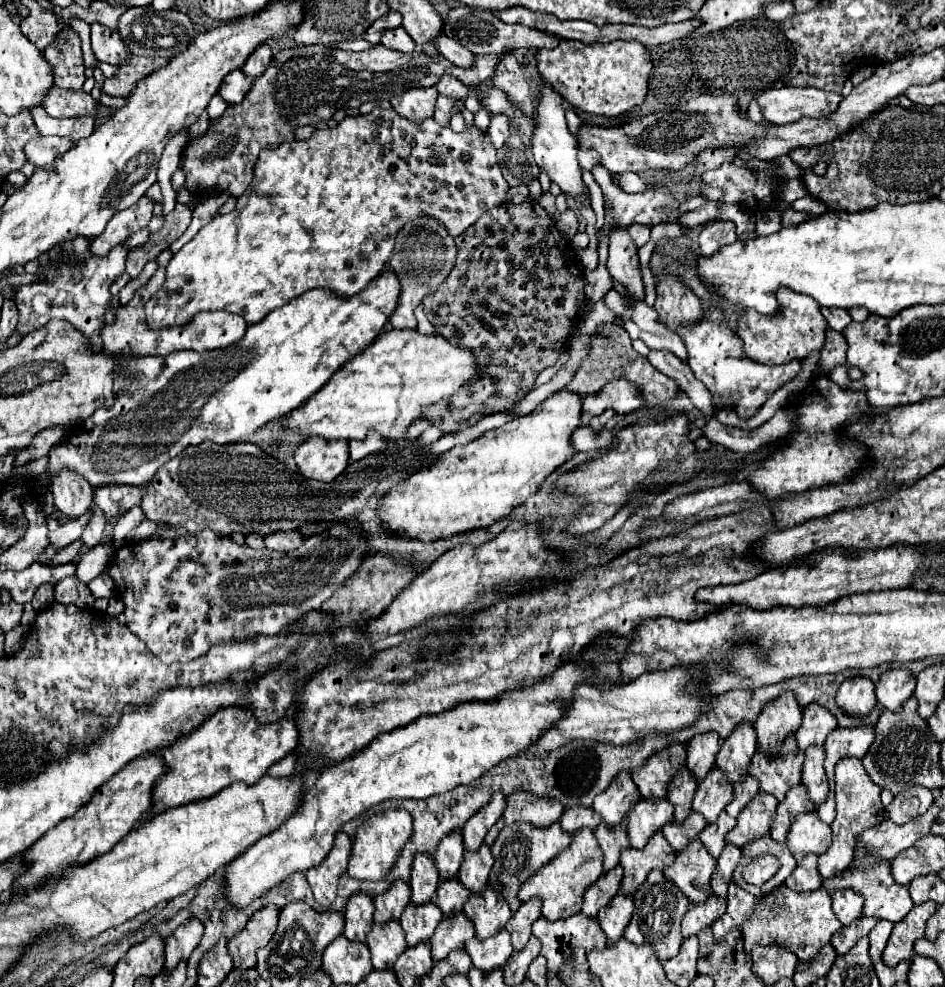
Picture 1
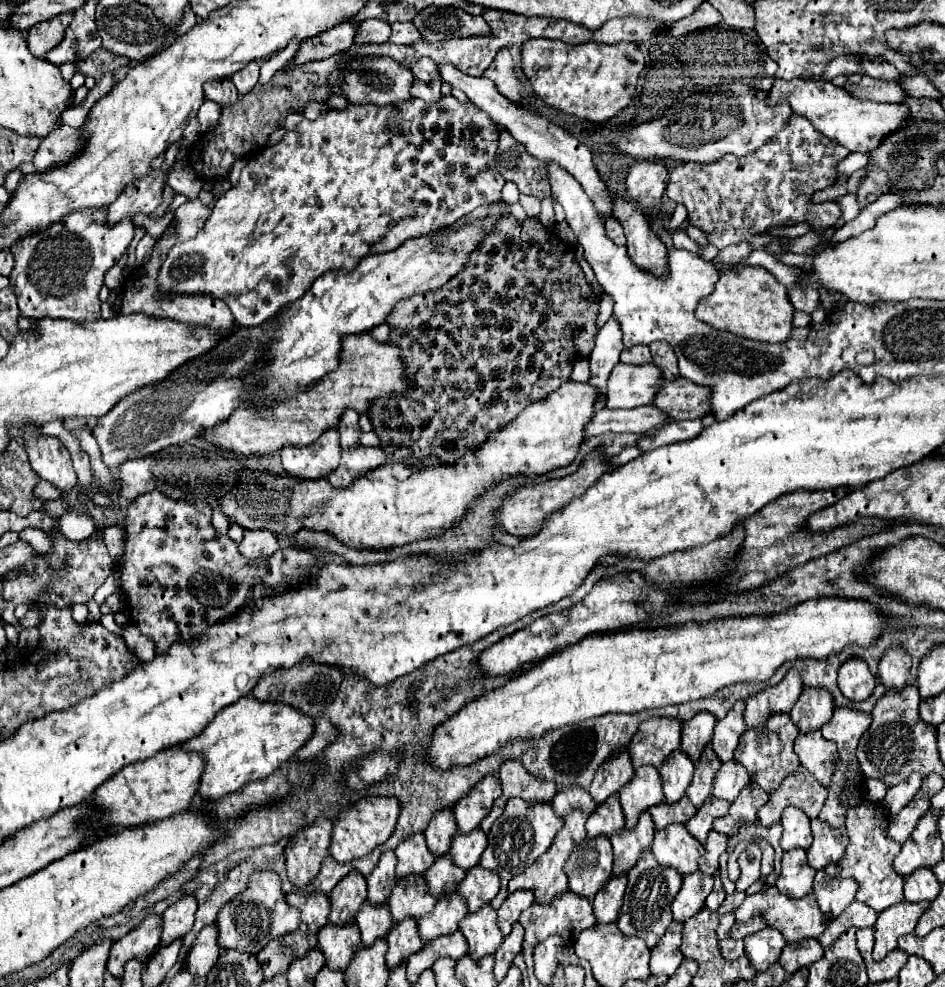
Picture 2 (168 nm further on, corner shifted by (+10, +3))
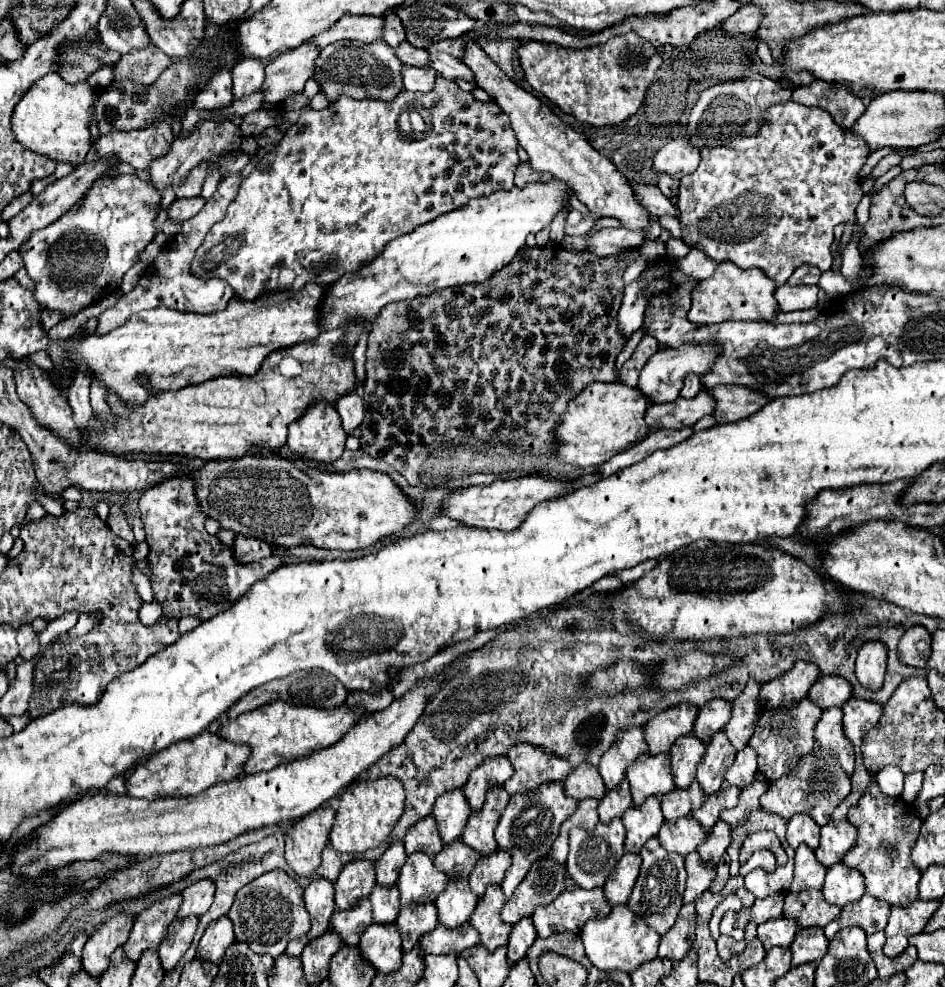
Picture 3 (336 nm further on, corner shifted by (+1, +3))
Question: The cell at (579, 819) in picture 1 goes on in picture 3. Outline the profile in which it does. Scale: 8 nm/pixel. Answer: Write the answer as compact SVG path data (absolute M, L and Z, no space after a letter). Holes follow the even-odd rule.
M581 764L581 768L573 770L563 782L563 786L565 786L565 794L577 802L585 798L601 800L601 796L607 794L607 788L599 772L595 768L589 768L587 764Z

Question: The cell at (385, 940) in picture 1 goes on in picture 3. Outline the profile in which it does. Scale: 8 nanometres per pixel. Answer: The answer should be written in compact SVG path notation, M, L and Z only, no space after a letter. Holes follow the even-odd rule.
M375 886L369 894L369 900L373 904L373 922L375 924L393 924L399 916L401 904L399 904L399 892L397 888L381 888Z

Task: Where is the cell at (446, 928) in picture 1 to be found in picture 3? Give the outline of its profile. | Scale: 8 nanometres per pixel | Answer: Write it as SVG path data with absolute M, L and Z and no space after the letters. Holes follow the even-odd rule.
M451 880L447 884L445 892L441 892L441 896L437 896L435 906L437 906L439 924L453 930L453 928L459 928L465 922L469 922L475 906L477 906L477 896L473 896L467 880Z

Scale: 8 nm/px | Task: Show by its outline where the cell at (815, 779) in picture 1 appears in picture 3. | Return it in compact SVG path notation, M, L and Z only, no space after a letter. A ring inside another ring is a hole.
M839 708L825 710L819 724L815 726L815 740L819 748L829 748L839 760L845 774L851 776L855 768L855 752L853 744L849 744L849 740L845 740L845 734L841 732L841 716L843 712Z

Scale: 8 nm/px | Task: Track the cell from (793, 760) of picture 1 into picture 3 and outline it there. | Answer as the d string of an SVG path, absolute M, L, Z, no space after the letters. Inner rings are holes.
M803 698L797 706L791 706L791 708L775 708L775 710L761 712L755 734L749 738L749 746L757 752L759 772L769 782L775 782L775 780L787 776L797 766L801 756L807 756L813 750L813 746L815 746L813 728L817 724L817 720L821 718L821 714L823 714L821 708L811 704L811 700L807 700L807 698Z

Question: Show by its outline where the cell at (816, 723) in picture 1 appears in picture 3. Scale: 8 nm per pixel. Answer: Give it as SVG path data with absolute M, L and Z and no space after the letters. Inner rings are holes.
M821 676L809 690L807 696L821 710L841 708L851 698L851 684L841 680L841 676Z

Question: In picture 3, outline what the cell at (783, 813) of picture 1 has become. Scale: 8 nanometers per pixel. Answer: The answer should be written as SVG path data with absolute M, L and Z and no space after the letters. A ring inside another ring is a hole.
M815 748L809 756L803 756L789 776L783 776L771 784L769 792L761 796L761 808L769 814L779 814L785 820L789 820L793 814L809 814L821 826L829 822L829 812L833 812L833 808L837 808L837 804L841 804L849 792L851 782L843 768L839 768L837 760L829 756L829 750Z

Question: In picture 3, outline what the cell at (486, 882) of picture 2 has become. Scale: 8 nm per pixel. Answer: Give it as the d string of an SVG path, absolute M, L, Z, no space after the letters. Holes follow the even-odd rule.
M497 850L493 852L493 856L487 856L485 860L479 860L477 866L473 868L471 876L469 876L469 886L471 890L483 898L485 896L485 888L487 886L501 886L505 872L509 870L511 860L509 854Z

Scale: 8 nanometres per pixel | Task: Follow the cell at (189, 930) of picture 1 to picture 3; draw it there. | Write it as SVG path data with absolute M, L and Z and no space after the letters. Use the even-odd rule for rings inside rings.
M199 880L195 882L191 888L187 888L181 896L181 910L179 910L179 918L187 918L187 916L203 916L211 902L213 902L213 894L215 894L215 884L211 880Z

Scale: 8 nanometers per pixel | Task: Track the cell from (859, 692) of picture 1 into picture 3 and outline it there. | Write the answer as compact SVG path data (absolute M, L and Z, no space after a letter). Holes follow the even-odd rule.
M865 642L859 648L857 662L855 662L855 674L861 686L869 690L879 690L883 684L885 676L885 666L887 666L887 652L883 644L877 642Z

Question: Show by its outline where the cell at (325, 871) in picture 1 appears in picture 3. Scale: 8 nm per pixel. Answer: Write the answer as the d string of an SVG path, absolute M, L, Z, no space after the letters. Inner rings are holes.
M321 806L305 818L297 820L285 834L285 860L299 876L311 876L321 866L321 852L329 844L329 832L335 812Z

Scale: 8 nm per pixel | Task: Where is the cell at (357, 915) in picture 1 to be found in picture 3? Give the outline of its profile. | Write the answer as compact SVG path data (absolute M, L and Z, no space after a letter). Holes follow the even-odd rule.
M355 860L355 862L349 862L343 870L341 870L341 876L337 878L335 882L335 904L339 910L349 910L349 908L355 908L359 904L361 898L367 898L375 886L375 868L373 868L373 862L369 860Z

